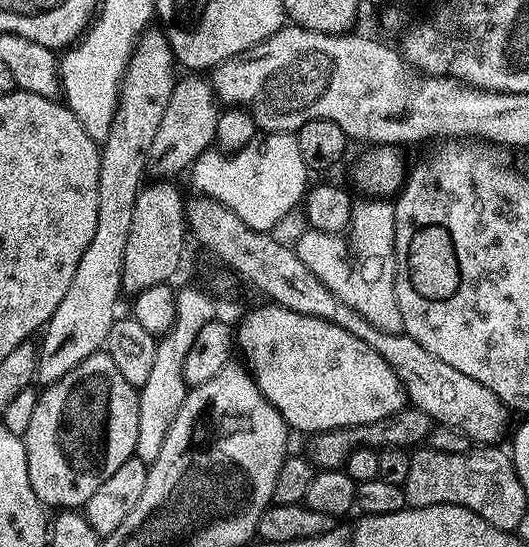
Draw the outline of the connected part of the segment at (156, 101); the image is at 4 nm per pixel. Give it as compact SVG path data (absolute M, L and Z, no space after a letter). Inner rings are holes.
M151 27L138 41L126 74L122 76L122 88L118 90L118 110L112 119L112 127L100 152L100 191L96 207L96 235L92 243L80 255L76 275L68 283L68 292L60 299L60 307L52 311L49 321L41 334L42 346L37 346L38 368L36 381L45 387L64 379L72 367L80 367L88 355L99 352L112 331L118 309L118 297L122 292L122 268L124 267L124 247L128 247L128 231L132 231L132 207L136 195L144 184L148 173L148 162L152 151L152 139L164 119L168 99L172 99L172 87L176 80L174 53L165 32Z

